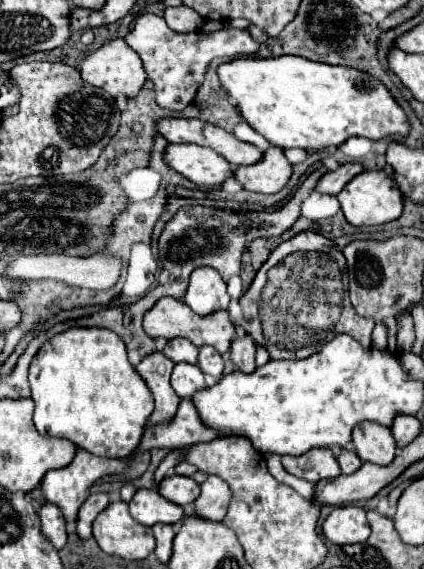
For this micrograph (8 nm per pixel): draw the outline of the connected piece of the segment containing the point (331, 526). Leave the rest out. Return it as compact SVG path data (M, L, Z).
M335 507L323 521L323 535L335 545L363 543L369 537L369 533L371 529L365 519L365 509L361 507Z

